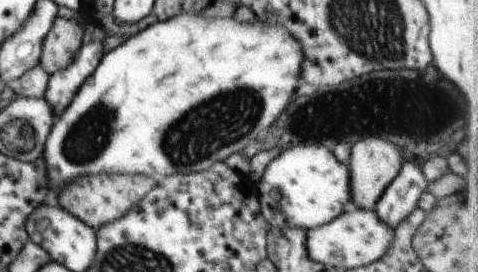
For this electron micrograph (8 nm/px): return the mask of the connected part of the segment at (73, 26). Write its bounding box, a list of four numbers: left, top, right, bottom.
[40,17,84,74]

